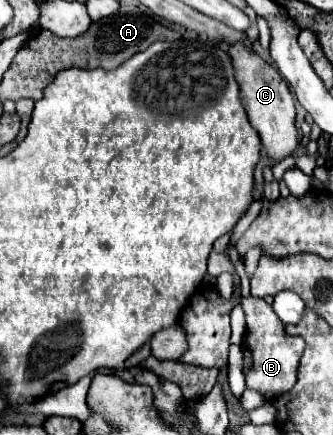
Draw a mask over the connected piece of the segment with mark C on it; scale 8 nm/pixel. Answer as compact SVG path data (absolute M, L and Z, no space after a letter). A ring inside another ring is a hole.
M236 43L228 47L228 53L232 57L234 69L236 69L236 81L240 83L240 95L242 103L246 107L248 119L252 127L258 131L264 155L272 159L274 163L294 155L296 147L300 145L298 139L298 129L296 129L296 111L294 111L294 97L288 89L288 83L278 75L276 67L268 65L260 55L254 51L246 51L244 45Z

